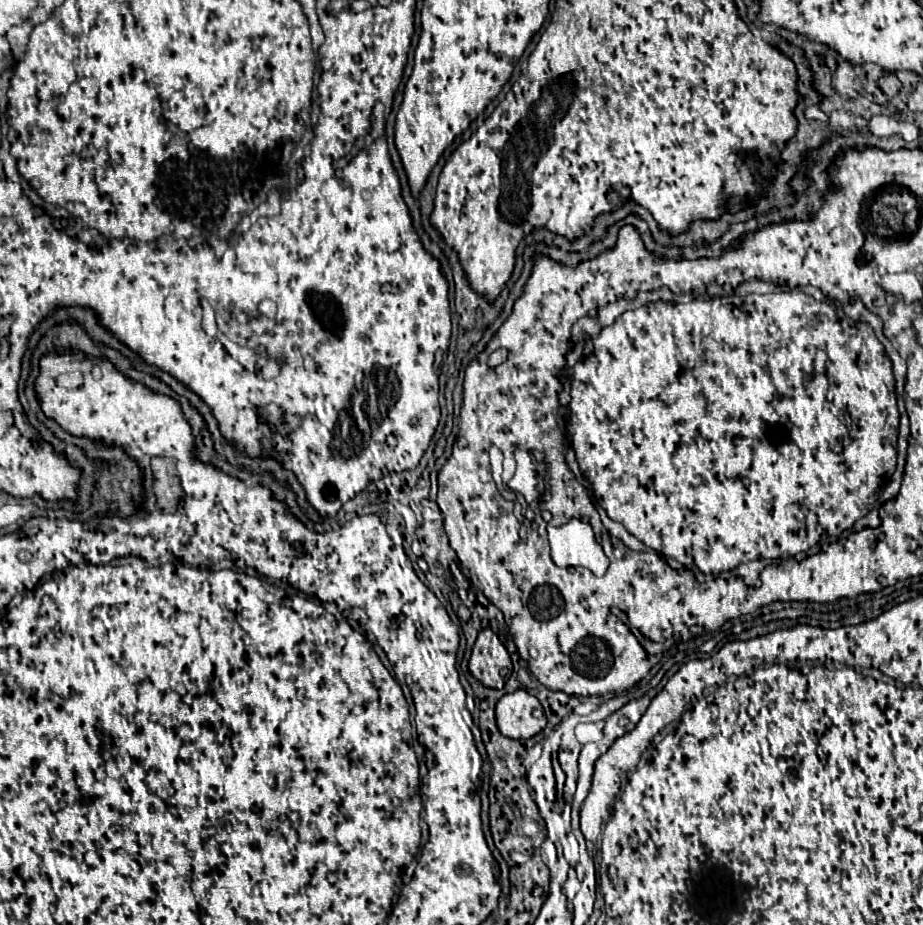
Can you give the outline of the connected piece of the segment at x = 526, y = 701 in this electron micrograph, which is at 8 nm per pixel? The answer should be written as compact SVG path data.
M520 688L498 700L496 722L506 738L532 738L544 730L546 716L538 698Z

